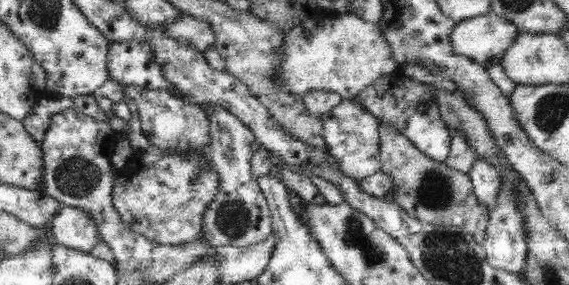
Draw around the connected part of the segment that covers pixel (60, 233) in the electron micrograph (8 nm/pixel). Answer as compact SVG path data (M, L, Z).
M64 206L51 219L49 233L53 243L89 252L99 241L97 223L86 210Z

